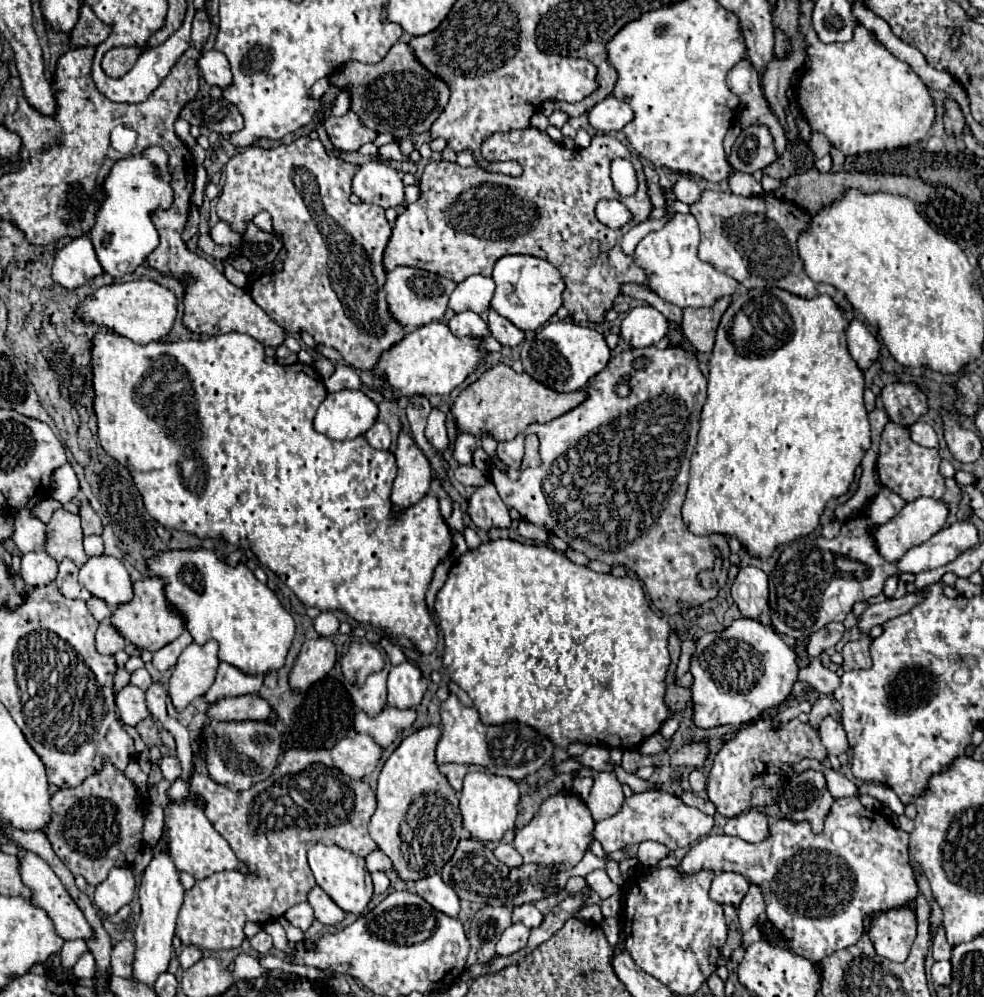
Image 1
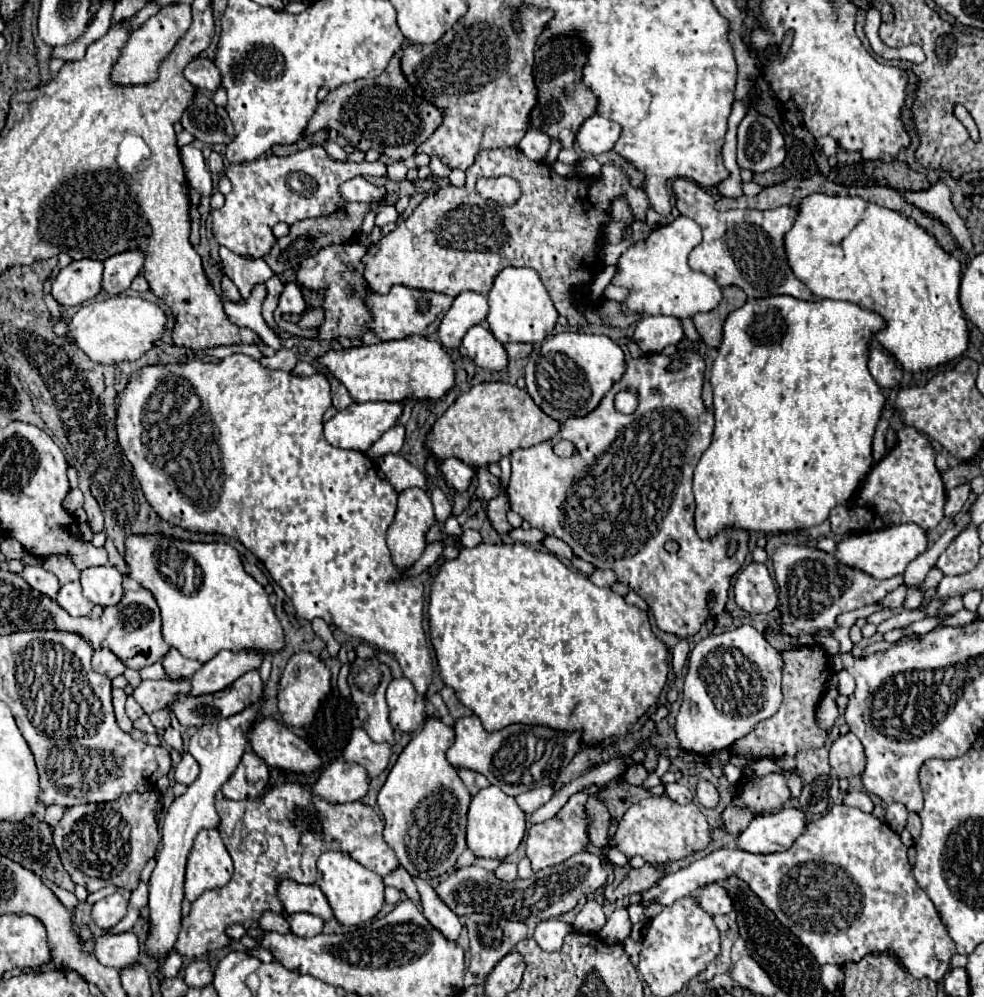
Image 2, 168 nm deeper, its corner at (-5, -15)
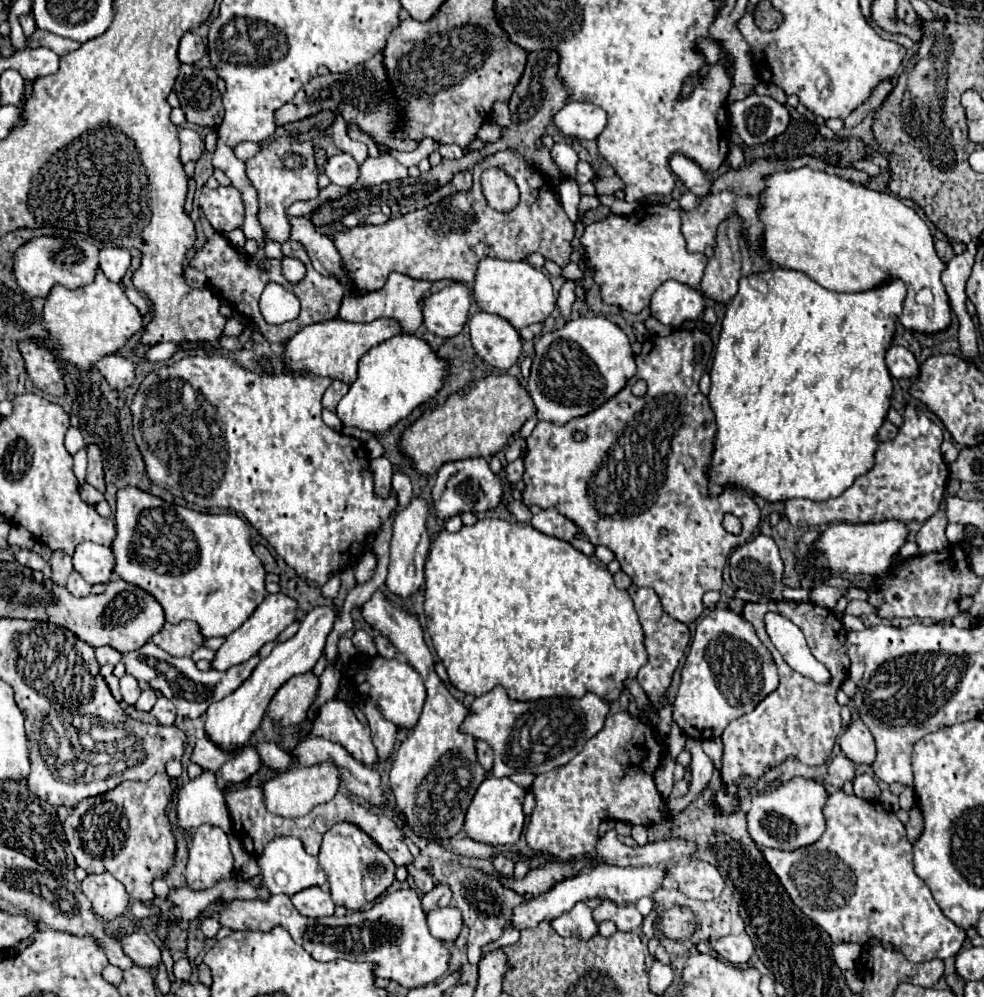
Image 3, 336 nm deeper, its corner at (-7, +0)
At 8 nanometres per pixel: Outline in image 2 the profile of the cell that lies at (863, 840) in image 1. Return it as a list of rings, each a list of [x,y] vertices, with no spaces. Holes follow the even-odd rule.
[[[833,805],[825,815],[811,821],[807,831],[795,841],[791,851],[775,855],[755,855],[741,849],[717,849],[705,857],[693,861],[689,867],[683,867],[675,873],[669,873],[659,879],[657,885],[641,893],[641,905],[647,907],[651,901],[661,905],[671,905],[673,901],[687,897],[713,881],[721,881],[727,875],[737,875],[743,879],[771,911],[775,917],[795,933],[803,945],[815,955],[819,965],[833,963],[857,963],[869,953],[891,953],[899,957],[903,967],[915,977],[927,977],[941,981],[949,971],[949,961],[957,953],[953,939],[947,935],[945,925],[941,923],[935,905],[925,895],[925,891],[915,883],[911,865],[907,859],[907,847],[901,843],[899,835],[891,831],[877,817],[863,813],[861,809],[847,805]]]

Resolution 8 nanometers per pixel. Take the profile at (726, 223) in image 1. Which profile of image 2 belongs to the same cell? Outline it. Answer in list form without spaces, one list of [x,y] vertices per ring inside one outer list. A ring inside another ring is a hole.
[[[683,181],[673,185],[677,201],[695,201],[697,207],[687,207],[687,217],[695,219],[703,229],[703,241],[689,253],[689,267],[701,271],[707,277],[715,279],[721,287],[737,285],[747,297],[771,297],[771,295],[793,295],[797,299],[811,301],[813,295],[805,283],[801,283],[785,257],[783,235],[791,229],[795,219],[793,207],[777,207],[767,211],[757,209],[727,209],[717,211],[711,205],[699,205],[701,201],[715,201],[707,191],[703,191],[695,181]]]

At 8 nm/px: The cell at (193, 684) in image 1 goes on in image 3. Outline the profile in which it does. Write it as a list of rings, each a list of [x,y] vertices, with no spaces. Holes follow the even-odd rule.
[[[269,594],[261,604],[259,608],[251,614],[251,618],[241,626],[237,628],[235,632],[231,632],[223,646],[215,652],[215,658],[211,660],[211,668],[219,670],[219,672],[225,672],[229,670],[231,666],[237,666],[237,664],[243,664],[245,660],[249,660],[251,656],[255,656],[259,652],[259,648],[267,642],[275,642],[277,636],[289,626],[293,624],[295,620],[295,600],[283,596],[283,594]]]

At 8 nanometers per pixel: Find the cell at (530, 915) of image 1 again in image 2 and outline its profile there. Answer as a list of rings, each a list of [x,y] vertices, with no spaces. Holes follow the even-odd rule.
[[[547,919],[541,921],[533,933],[533,939],[543,951],[559,951],[563,947],[563,939],[567,933],[573,931],[573,925],[561,919]]]

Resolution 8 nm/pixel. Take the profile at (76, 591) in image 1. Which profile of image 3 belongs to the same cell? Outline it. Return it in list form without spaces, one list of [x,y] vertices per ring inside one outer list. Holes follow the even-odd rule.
[[[71,572],[71,574],[69,574],[67,590],[69,590],[73,596],[89,596],[89,594],[91,594],[91,586],[81,578],[79,572]]]

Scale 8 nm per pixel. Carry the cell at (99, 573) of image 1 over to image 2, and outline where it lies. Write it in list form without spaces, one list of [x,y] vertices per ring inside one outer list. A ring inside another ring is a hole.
[[[87,567],[81,571],[79,581],[83,585],[83,595],[95,605],[115,605],[123,597],[123,575],[115,567]]]

